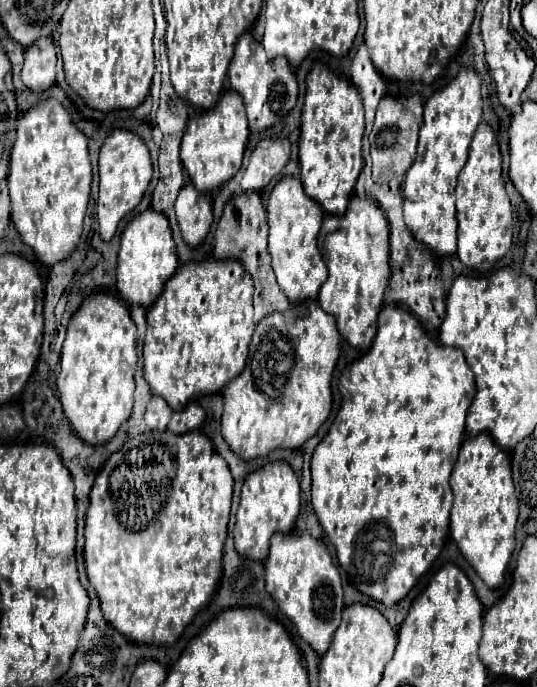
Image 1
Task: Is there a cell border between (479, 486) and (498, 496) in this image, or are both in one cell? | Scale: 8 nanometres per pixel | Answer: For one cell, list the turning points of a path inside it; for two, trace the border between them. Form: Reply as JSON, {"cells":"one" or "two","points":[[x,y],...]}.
{"cells":"one","points":[[489,490]]}

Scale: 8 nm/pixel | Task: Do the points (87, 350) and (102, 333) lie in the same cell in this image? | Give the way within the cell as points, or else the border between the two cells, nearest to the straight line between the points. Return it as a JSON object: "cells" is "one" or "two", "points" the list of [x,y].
{"cells":"one","points":[[93,341]]}

